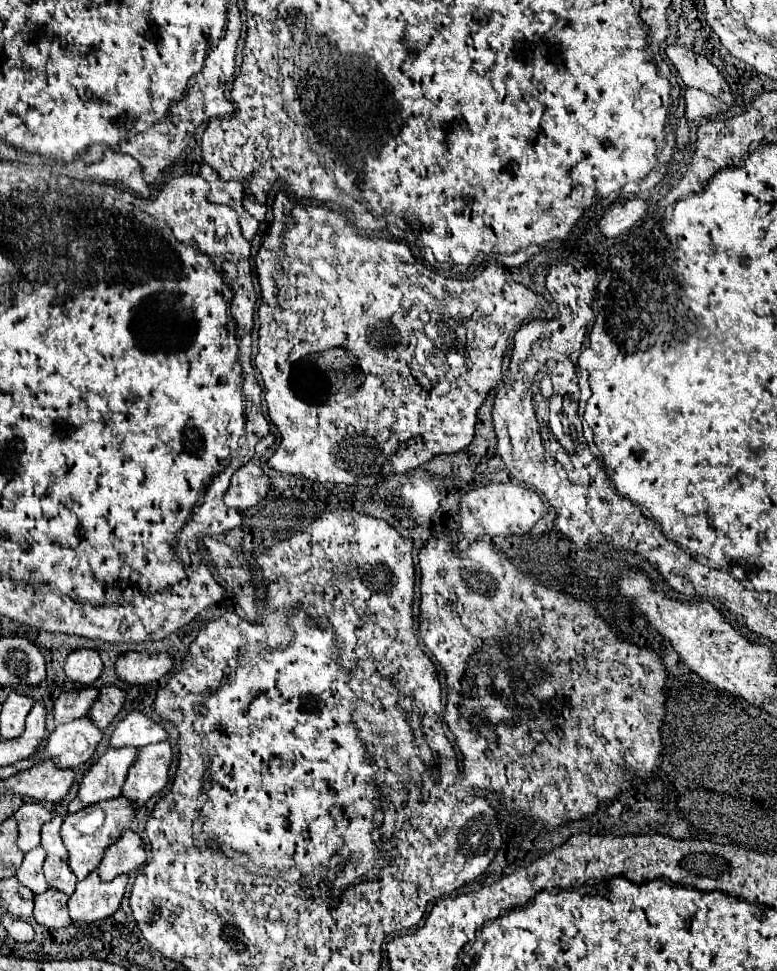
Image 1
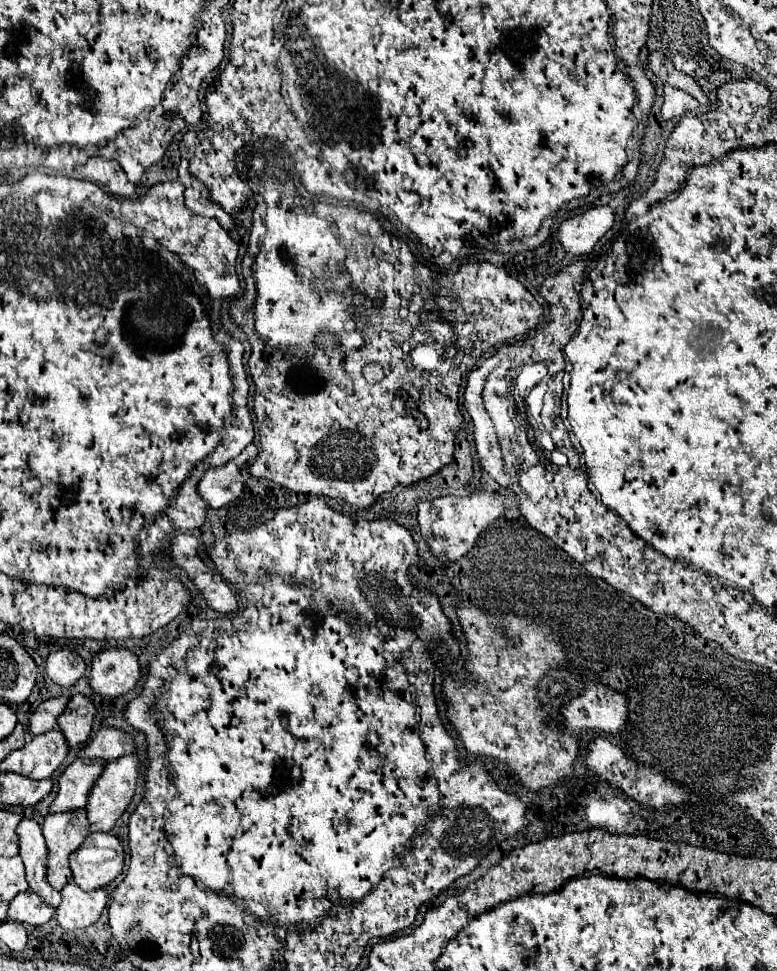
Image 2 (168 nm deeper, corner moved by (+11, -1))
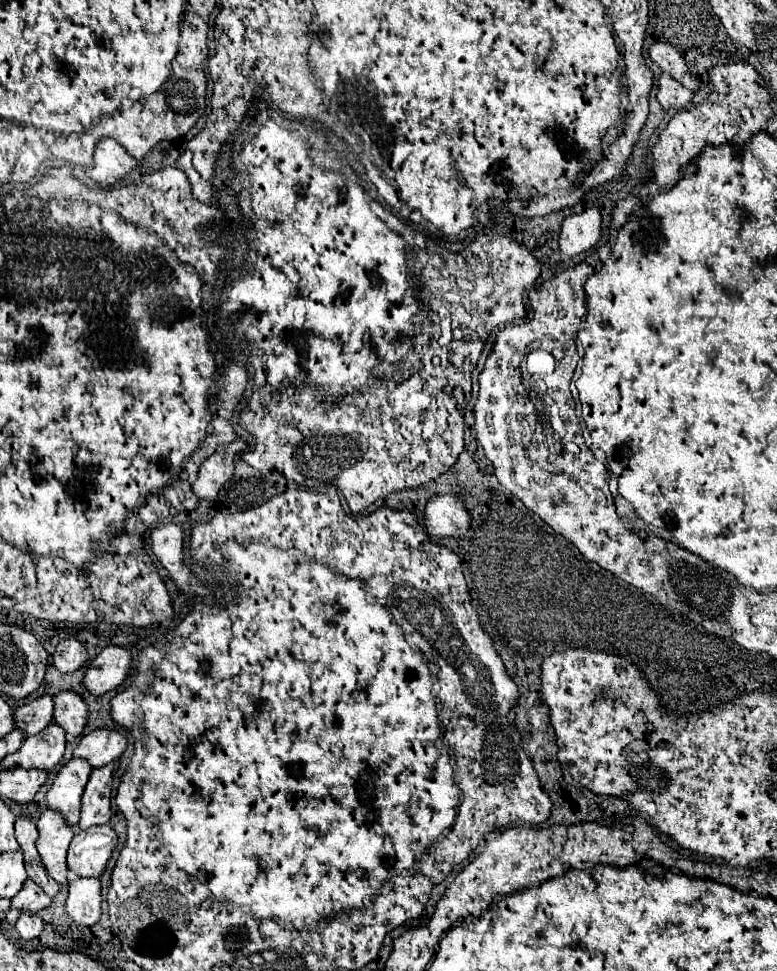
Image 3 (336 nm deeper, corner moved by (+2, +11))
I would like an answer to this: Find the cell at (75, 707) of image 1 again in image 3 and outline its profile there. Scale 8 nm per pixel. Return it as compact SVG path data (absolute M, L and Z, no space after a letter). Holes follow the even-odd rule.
M43 695L15 709L13 721L15 721L15 729L23 731L25 737L41 733L41 729L45 729L53 721L53 697Z

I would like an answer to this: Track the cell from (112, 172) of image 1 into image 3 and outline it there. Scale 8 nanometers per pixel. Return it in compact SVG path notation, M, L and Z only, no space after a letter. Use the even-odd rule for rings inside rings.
M101 139L95 145L93 159L95 163L93 169L87 171L87 179L95 181L101 187L119 183L125 177L125 173L129 173L137 165L137 161L133 161L133 157L125 153L125 147L115 139Z

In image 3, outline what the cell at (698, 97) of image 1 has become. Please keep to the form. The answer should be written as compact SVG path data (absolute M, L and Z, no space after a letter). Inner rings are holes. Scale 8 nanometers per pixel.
M667 73L659 75L659 89L657 89L657 101L663 109L683 109L693 99L693 91L685 89L681 83L671 79Z

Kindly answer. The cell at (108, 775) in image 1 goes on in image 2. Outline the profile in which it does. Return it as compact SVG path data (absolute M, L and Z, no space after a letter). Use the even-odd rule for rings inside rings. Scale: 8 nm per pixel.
M76 759L60 777L60 789L58 797L50 805L50 813L58 811L70 811L84 807L88 803L88 789L96 783L96 777L100 777L100 771L104 771L104 765L108 761L92 761L92 759Z

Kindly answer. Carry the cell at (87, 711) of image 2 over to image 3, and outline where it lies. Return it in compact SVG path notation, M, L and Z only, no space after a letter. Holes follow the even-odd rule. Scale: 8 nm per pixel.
M61 691L53 697L55 711L53 711L53 723L61 725L65 729L65 739L71 743L75 741L85 723L87 723L87 705L85 701L71 693L71 691Z

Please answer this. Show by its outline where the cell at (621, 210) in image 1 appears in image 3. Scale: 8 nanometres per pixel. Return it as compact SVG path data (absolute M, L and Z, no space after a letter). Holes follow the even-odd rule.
M591 207L579 215L565 217L559 235L559 251L567 257L589 251L601 237L601 213Z

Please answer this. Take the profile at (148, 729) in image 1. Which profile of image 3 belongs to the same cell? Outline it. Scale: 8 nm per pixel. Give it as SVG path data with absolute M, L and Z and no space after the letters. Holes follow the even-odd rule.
M97 729L77 743L73 749L73 757L85 759L93 769L103 767L111 761L115 761L127 747L125 735L121 735L115 729Z

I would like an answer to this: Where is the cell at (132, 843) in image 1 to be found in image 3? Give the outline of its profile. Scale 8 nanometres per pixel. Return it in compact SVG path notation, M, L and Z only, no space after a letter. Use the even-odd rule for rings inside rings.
M95 825L79 831L69 845L67 867L79 877L101 877L115 843L117 835L109 825Z

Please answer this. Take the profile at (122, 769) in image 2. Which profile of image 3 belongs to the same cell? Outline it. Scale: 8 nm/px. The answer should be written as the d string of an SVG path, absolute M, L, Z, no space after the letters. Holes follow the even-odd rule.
M115 763L91 771L89 783L85 785L85 793L81 797L81 819L77 823L79 829L101 825L111 819L113 773L115 773Z

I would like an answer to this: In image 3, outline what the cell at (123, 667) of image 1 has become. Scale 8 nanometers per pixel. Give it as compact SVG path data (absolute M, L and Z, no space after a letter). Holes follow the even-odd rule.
M105 647L87 667L83 685L91 695L103 695L119 687L129 673L131 655L123 647Z

